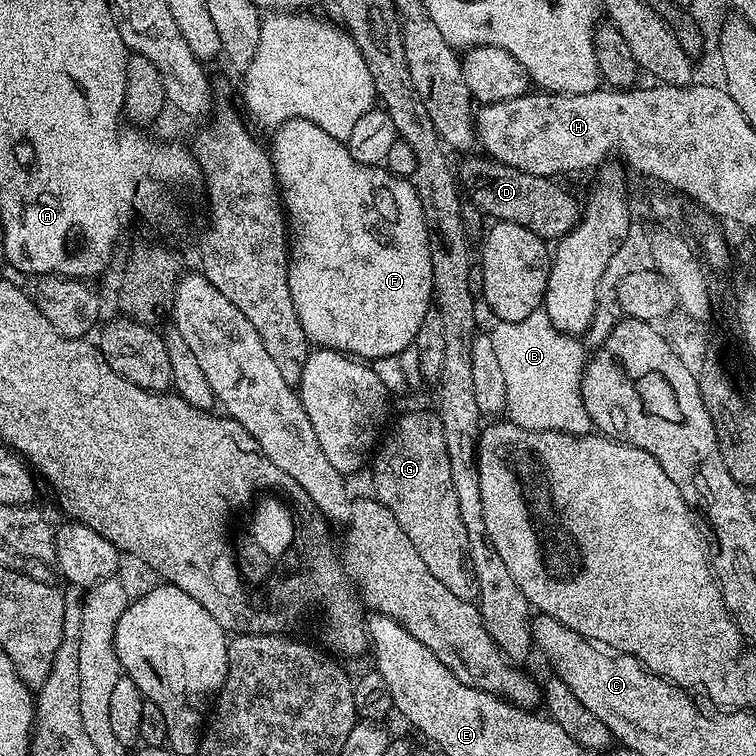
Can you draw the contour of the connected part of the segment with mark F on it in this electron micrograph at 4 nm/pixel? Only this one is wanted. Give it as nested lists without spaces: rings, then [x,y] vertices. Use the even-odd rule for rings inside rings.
[[[287,120],[286,123],[279,125],[273,132],[276,133],[272,136],[272,148],[270,147],[272,169],[276,172],[276,183],[280,189],[283,207],[286,209],[286,232],[290,237],[288,240],[288,281],[290,282],[290,298],[294,298],[294,310],[298,314],[298,322],[302,322],[302,330],[308,335],[309,341],[311,341],[313,345],[321,348],[333,348],[336,352],[344,353],[345,356],[359,358],[365,362],[386,358],[387,356],[399,357],[407,348],[411,349],[413,345],[415,345],[418,326],[422,326],[422,318],[426,318],[428,309],[433,307],[434,304],[434,297],[432,295],[432,259],[430,258],[428,227],[426,226],[426,218],[422,214],[422,202],[418,198],[416,187],[412,184],[411,179],[395,176],[394,173],[388,171],[387,167],[377,166],[375,164],[356,164],[354,158],[348,152],[348,145],[345,141],[330,138],[330,134],[326,134],[324,130],[318,126],[314,126],[309,120]]]

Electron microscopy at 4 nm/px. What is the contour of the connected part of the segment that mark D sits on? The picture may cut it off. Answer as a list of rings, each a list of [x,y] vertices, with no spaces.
[[[468,154],[461,159],[464,161],[460,164],[460,172],[458,168],[458,184],[463,195],[467,199],[469,196],[482,211],[489,212],[493,221],[505,220],[518,226],[526,226],[526,230],[534,230],[534,234],[543,236],[548,242],[559,241],[560,237],[579,224],[581,205],[576,205],[568,193],[562,192],[556,186],[555,179],[526,174],[485,155],[476,155]]]

